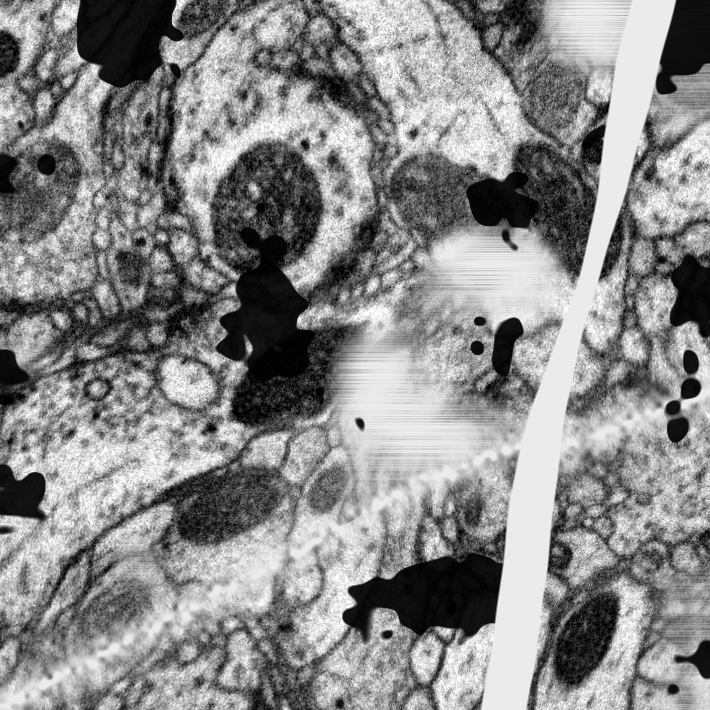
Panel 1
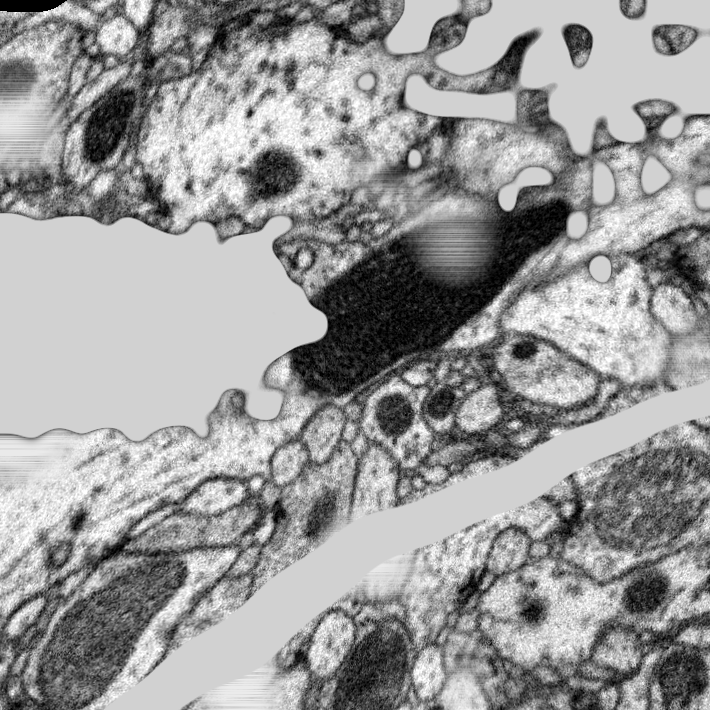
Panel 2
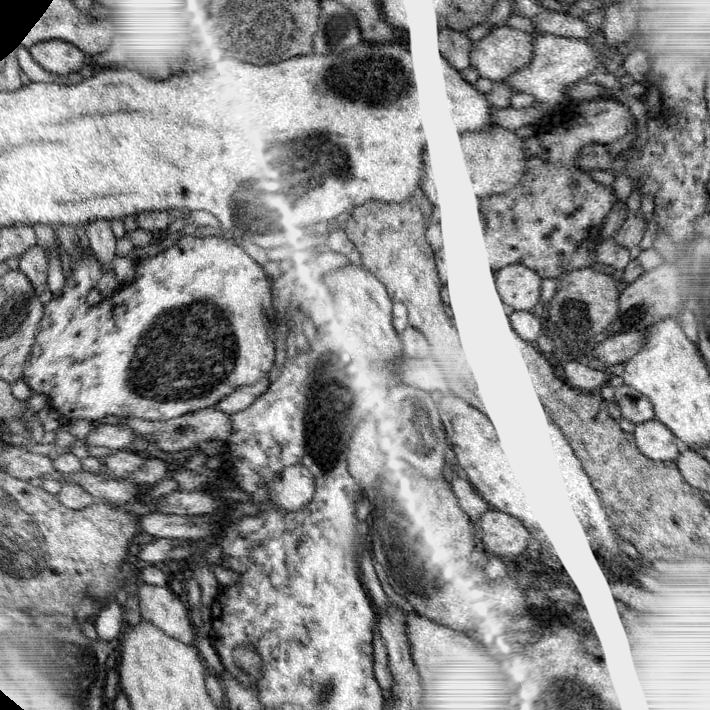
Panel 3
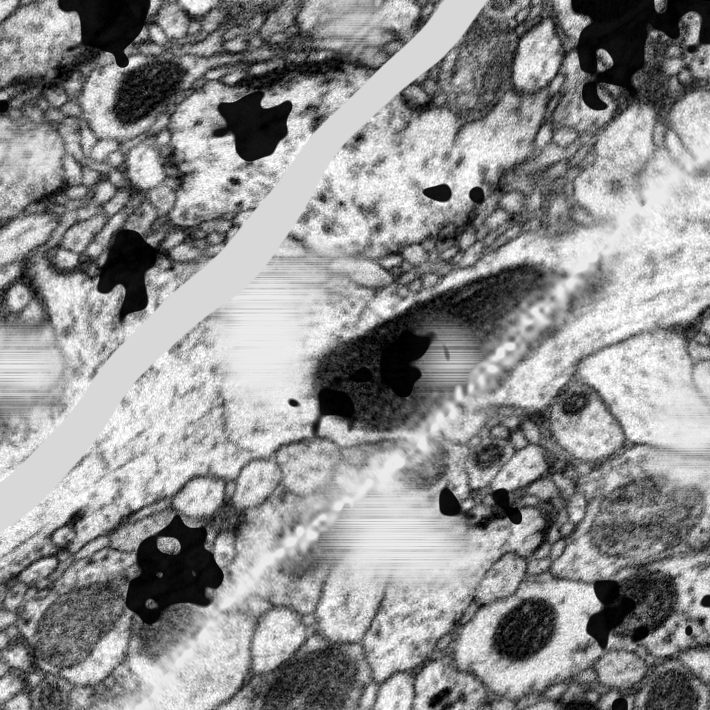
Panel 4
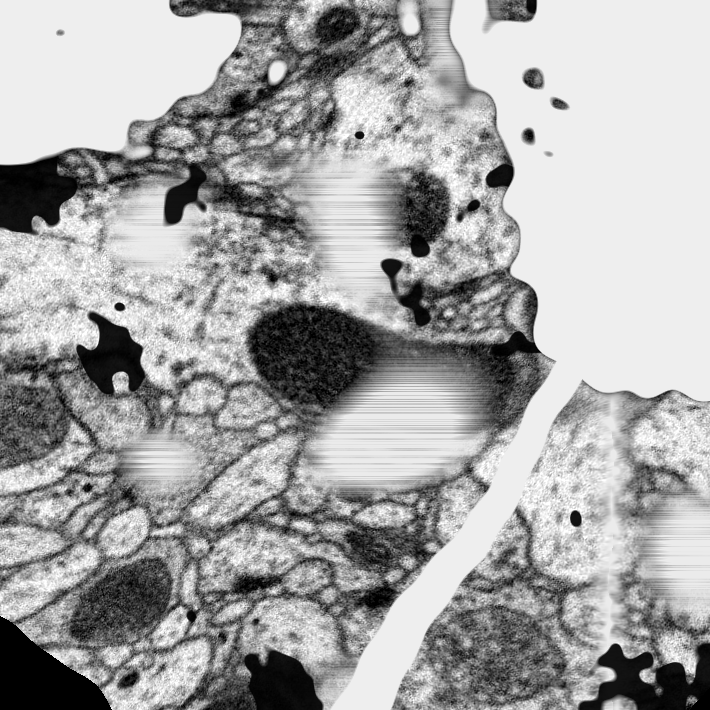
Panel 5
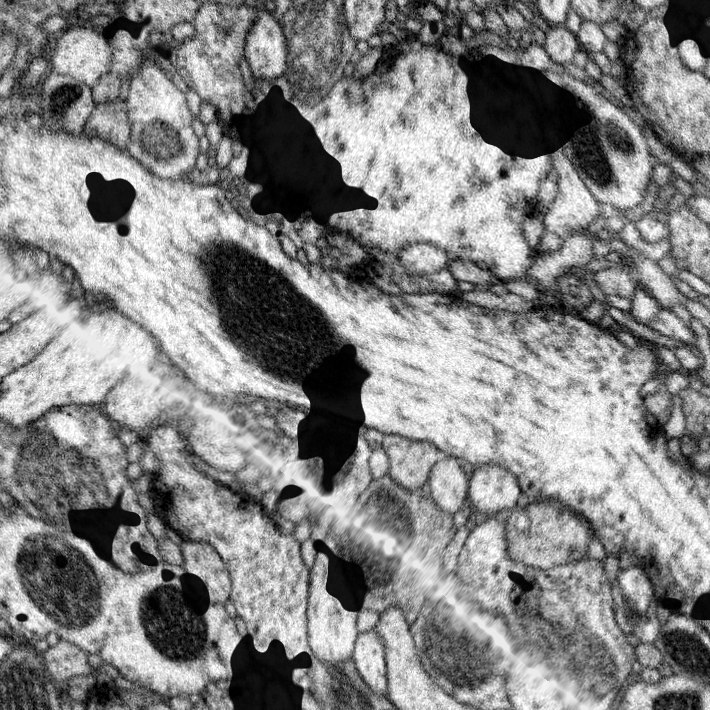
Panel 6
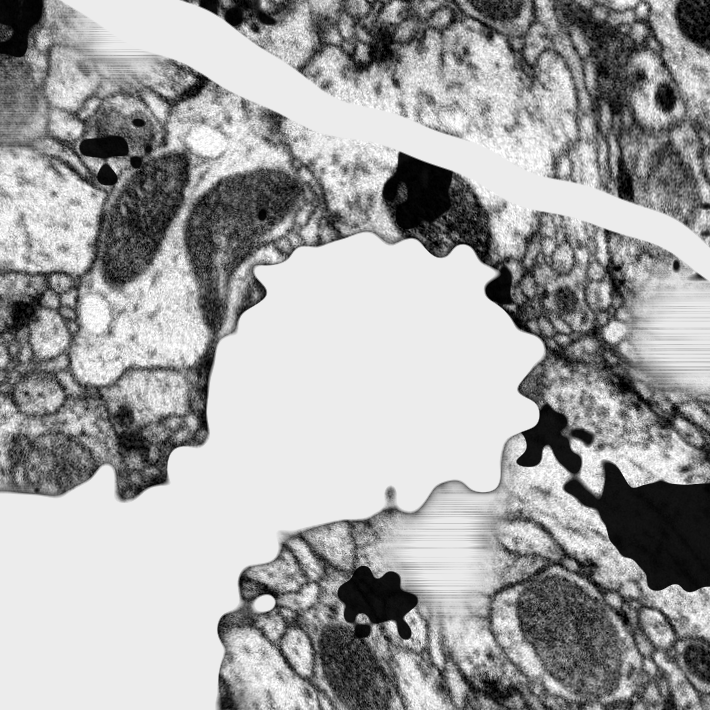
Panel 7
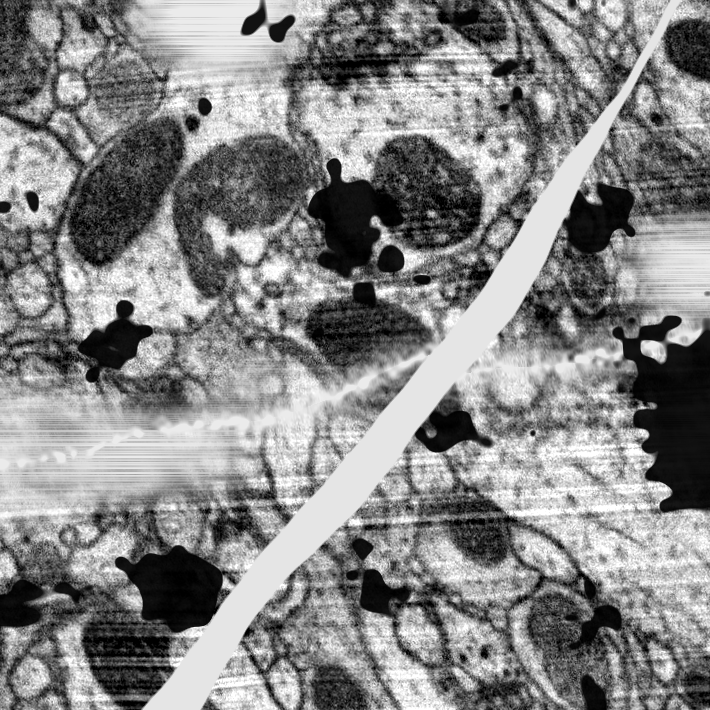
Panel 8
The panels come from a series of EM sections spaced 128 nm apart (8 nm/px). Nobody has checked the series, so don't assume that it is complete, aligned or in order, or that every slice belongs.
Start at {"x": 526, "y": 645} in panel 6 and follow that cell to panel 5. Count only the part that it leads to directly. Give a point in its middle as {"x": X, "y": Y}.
{"x": 18, "y": 437}

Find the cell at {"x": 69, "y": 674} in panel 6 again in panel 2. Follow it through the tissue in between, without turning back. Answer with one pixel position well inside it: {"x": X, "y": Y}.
{"x": 620, "y": 650}

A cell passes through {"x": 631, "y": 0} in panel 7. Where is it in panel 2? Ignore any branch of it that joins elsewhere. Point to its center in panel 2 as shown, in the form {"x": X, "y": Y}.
{"x": 115, "y": 35}

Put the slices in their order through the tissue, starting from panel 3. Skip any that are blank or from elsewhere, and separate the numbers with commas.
3, 1, 8, 7, 5, 2, 4, 6

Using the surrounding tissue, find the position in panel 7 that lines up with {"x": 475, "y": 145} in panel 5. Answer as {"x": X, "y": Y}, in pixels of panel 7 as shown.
{"x": 415, "y": 81}

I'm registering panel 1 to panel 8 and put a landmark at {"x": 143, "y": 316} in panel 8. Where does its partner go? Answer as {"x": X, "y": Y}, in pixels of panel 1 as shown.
{"x": 532, "y": 329}

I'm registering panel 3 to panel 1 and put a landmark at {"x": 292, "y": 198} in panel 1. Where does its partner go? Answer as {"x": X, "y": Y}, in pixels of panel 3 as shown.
{"x": 193, "y": 324}

